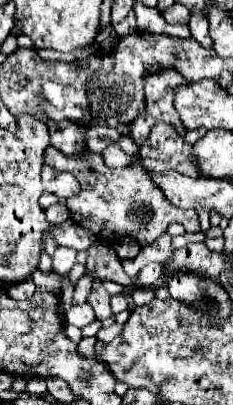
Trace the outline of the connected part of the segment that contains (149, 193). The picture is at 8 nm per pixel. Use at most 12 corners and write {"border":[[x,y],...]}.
{"border":[[47,148],[45,162],[71,172],[73,222],[103,242],[141,246],[173,222],[200,231],[141,164],[105,168],[101,154]]}

